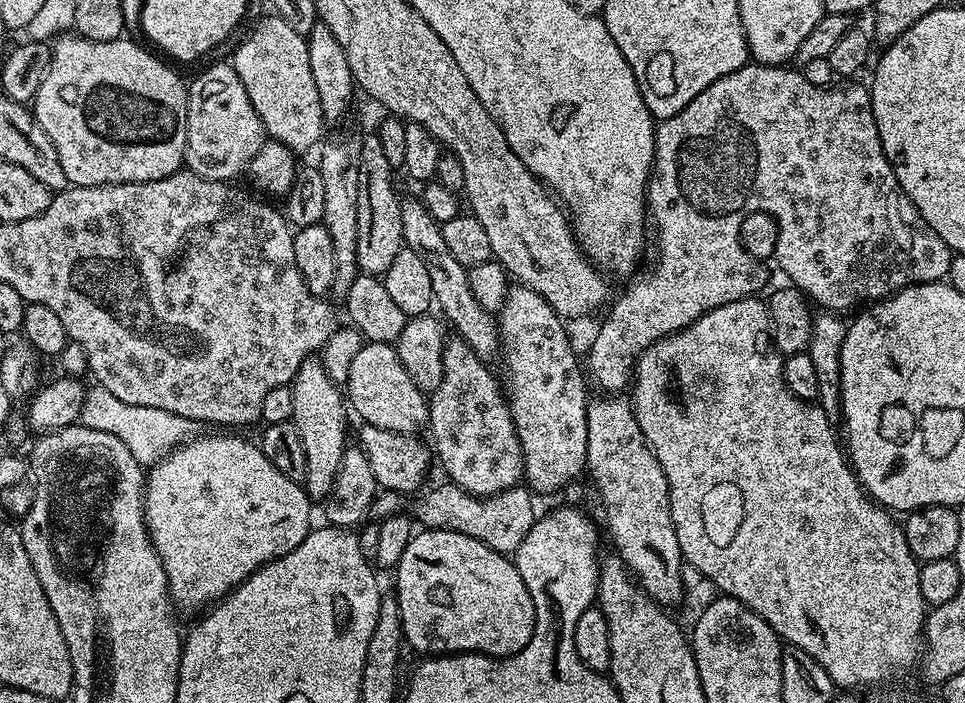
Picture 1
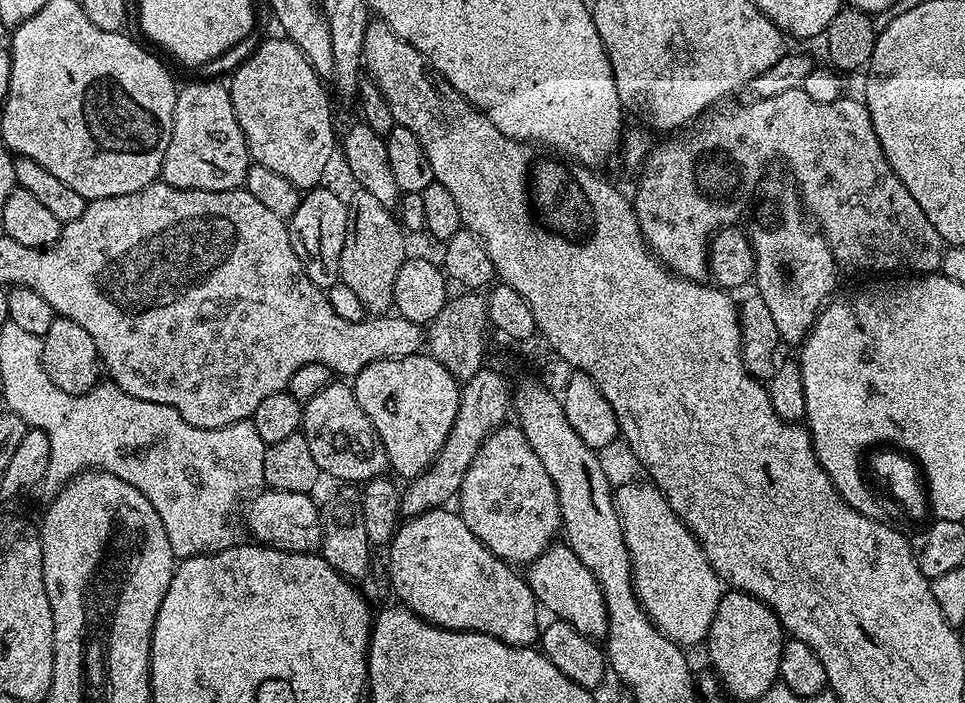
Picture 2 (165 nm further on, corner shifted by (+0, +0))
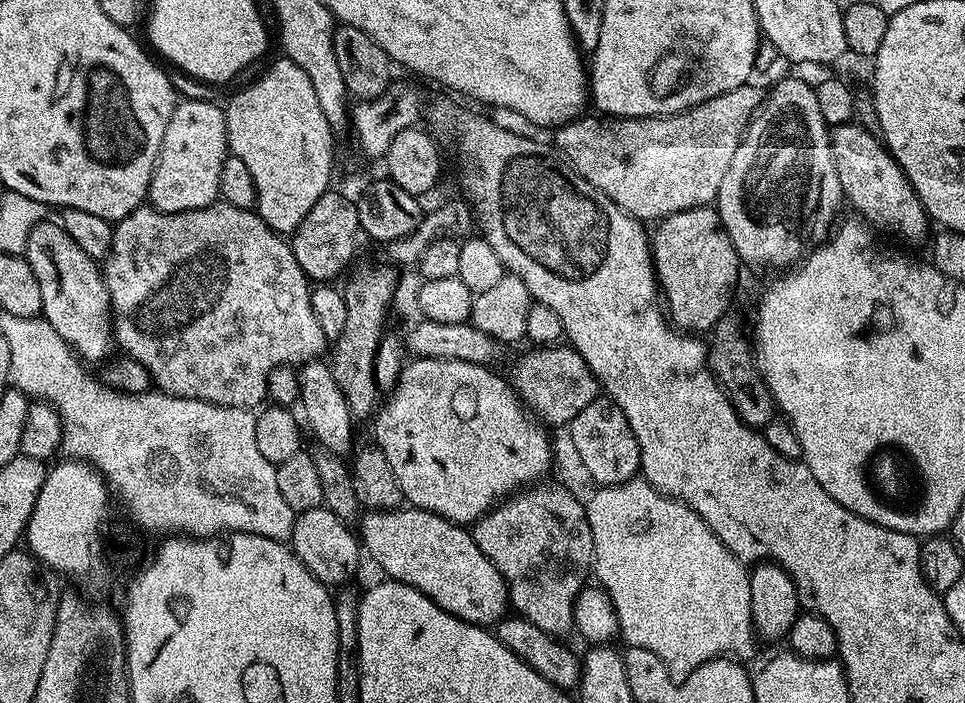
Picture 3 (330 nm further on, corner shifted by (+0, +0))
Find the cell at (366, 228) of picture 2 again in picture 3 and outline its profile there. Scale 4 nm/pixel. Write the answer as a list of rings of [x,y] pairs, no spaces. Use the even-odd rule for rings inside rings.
[[[387,262],[379,263],[364,264],[361,268],[351,269],[352,277],[349,278],[348,285],[343,285],[342,288],[346,298],[346,322],[342,334],[338,334],[330,348],[334,382],[338,382],[338,390],[342,392],[342,398],[346,398],[346,406],[357,421],[366,419],[368,415],[369,419],[378,404],[375,354],[380,340],[386,336],[384,319],[387,318],[388,307],[396,296],[397,269]]]

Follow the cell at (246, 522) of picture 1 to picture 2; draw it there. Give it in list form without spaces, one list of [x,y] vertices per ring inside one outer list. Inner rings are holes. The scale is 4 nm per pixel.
[[[273,488],[257,491],[247,501],[248,509],[247,504],[243,509],[247,535],[265,548],[277,548],[283,552],[315,553],[321,547],[324,535],[320,525],[320,508],[312,499],[307,492],[294,494]]]

